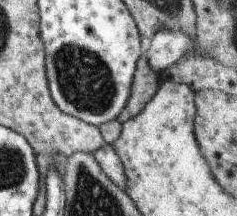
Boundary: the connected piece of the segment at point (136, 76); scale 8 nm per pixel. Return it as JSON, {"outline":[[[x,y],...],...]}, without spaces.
{"outline":[[[139,35],[141,53],[135,66],[129,97],[124,108],[114,118],[120,124],[137,115],[142,107],[145,107],[147,102],[154,96],[154,93],[157,93],[159,83],[162,81],[161,75],[154,72],[147,65],[145,52],[148,43],[148,38]]]}

